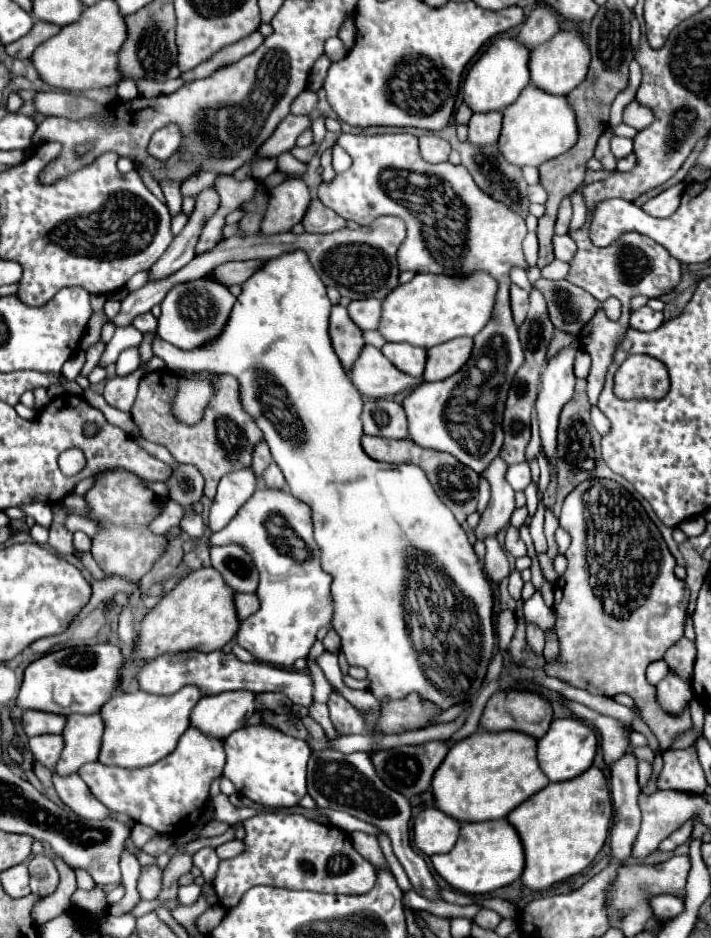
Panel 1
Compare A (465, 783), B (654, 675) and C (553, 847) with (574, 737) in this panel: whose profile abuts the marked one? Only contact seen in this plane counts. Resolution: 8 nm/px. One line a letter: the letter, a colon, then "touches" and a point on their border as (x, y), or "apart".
A: touches (538, 763)
B: apart
C: touches (572, 778)

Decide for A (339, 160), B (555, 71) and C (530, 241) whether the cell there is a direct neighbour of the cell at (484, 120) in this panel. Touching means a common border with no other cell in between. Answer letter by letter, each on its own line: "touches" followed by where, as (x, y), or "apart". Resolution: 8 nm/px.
A: apart
B: apart
C: apart

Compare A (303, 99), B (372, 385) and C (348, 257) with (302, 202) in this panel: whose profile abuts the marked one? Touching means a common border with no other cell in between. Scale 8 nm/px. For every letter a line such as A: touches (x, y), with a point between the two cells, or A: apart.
A: apart
B: apart
C: touches (274, 234)

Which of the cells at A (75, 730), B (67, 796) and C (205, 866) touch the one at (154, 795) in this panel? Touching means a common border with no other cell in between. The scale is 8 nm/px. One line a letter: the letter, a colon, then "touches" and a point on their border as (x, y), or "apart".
A: touches (85, 763)
B: touches (102, 802)
C: apart

